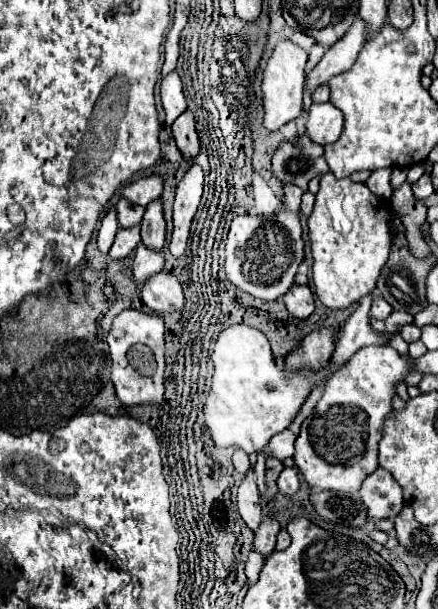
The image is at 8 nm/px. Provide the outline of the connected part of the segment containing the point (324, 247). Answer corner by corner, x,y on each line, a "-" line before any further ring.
330,171
320,179
314,211
308,217
308,239
314,257
312,281
318,299
328,309
346,309
364,291
374,291
376,279
390,255
390,221
390,203
374,195
366,183
354,183
350,177
336,179

